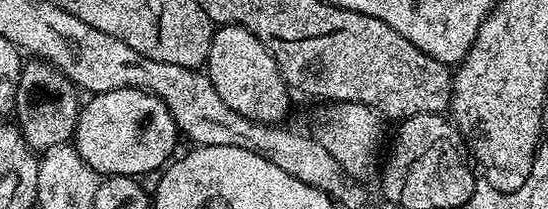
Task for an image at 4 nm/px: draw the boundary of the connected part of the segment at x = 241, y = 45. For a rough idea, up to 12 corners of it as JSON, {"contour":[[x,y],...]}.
{"contour":[[218,27],[207,75],[231,110],[276,125],[290,89],[255,34]]}

